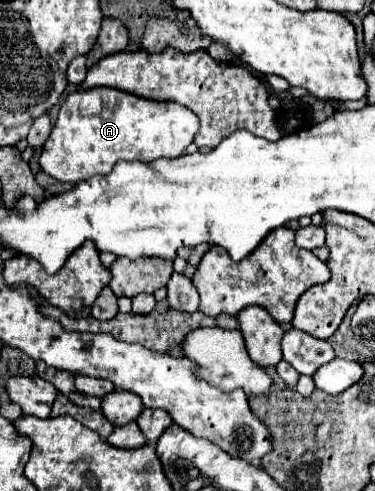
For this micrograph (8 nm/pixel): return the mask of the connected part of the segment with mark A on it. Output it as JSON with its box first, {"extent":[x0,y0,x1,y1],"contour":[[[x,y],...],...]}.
{"extent":[39,87,199,183],"contour":[[[107,87],[79,89],[75,93],[69,93],[65,103],[61,105],[59,119],[47,143],[43,145],[39,165],[45,173],[49,173],[57,181],[79,183],[93,175],[107,175],[117,161],[155,161],[161,157],[175,159],[183,155],[185,147],[193,141],[197,131],[199,131],[199,117],[191,109],[175,101],[151,101],[121,89],[107,89]]]}

